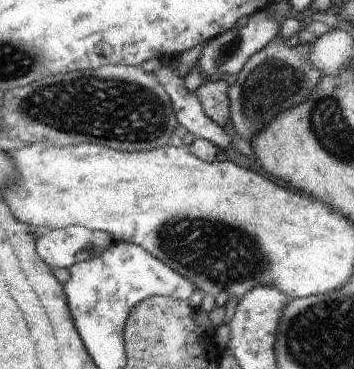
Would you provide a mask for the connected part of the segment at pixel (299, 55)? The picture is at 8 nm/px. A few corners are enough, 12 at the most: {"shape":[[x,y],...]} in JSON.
{"shape":[[277,37],[230,79],[230,120],[249,143],[323,79],[309,45]]}

